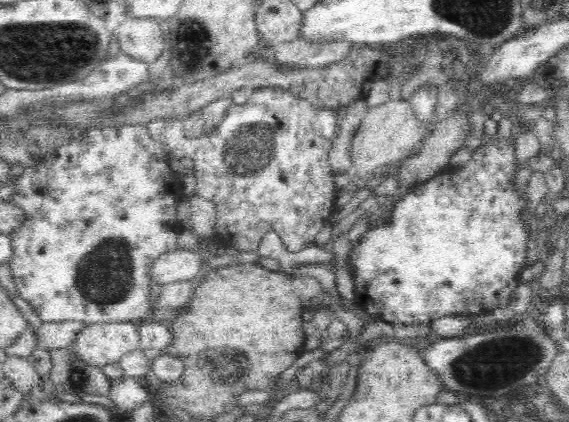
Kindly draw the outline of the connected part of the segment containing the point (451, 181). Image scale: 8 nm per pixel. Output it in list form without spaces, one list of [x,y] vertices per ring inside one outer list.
[[[515,136],[502,137],[495,139],[487,144],[481,145],[474,153],[471,153],[469,159],[464,163],[460,171],[454,171],[450,174],[438,174],[426,182],[415,185],[401,200],[392,206],[392,213],[389,223],[376,226],[364,233],[359,239],[358,245],[352,247],[348,255],[351,263],[353,283],[355,285],[354,301],[357,306],[376,319],[384,320],[390,323],[402,324],[421,324],[431,323],[432,320],[440,319],[445,315],[459,314],[481,315],[497,307],[505,307],[510,303],[512,293],[518,287],[518,277],[525,268],[526,249],[528,249],[528,239],[530,239],[530,226],[524,225],[524,216],[522,213],[527,211],[528,194],[526,190],[516,191],[514,184],[516,171],[516,149],[514,148]]]

